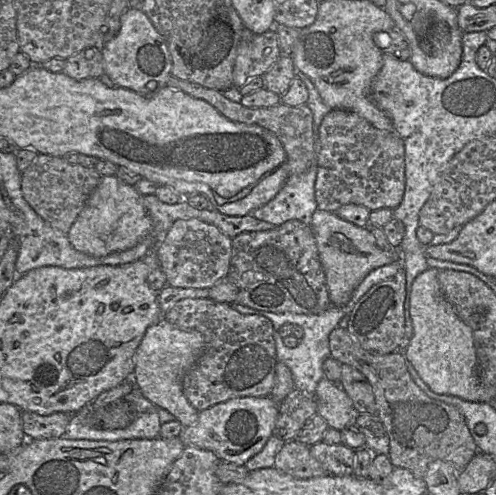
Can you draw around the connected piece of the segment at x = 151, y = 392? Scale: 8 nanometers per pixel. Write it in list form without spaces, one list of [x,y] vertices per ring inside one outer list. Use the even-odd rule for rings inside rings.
[[[164,317],[157,323],[150,326],[135,353],[135,364],[133,371],[133,381],[140,389],[143,396],[152,402],[156,407],[163,408],[175,416],[181,425],[188,427],[198,419],[199,411],[188,401],[183,392],[183,378],[185,374],[194,366],[204,348],[204,337],[196,330],[185,330],[176,327],[168,322]]]

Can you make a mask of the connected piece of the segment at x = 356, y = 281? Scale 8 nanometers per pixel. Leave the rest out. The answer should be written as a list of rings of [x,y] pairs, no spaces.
[[[317,209],[310,223],[332,305],[346,306],[362,280],[374,269],[399,261],[398,249],[384,251],[375,243],[368,227],[358,227],[335,213]]]

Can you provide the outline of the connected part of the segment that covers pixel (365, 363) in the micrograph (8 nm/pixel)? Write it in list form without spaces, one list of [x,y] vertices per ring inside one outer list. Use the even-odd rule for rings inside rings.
[[[342,327],[331,331],[329,349],[331,357],[356,368],[370,383],[376,415],[389,438],[388,458],[394,468],[408,469],[416,478],[423,479],[429,464],[439,459],[453,465],[458,473],[479,451],[461,412],[453,405],[429,397],[413,381],[403,351],[379,354],[365,350]]]

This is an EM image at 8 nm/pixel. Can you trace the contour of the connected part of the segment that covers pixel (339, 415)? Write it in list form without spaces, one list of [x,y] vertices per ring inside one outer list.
[[[323,377],[317,385],[315,398],[317,413],[326,420],[328,427],[342,431],[347,424],[354,423],[356,411],[352,400],[339,384]]]

